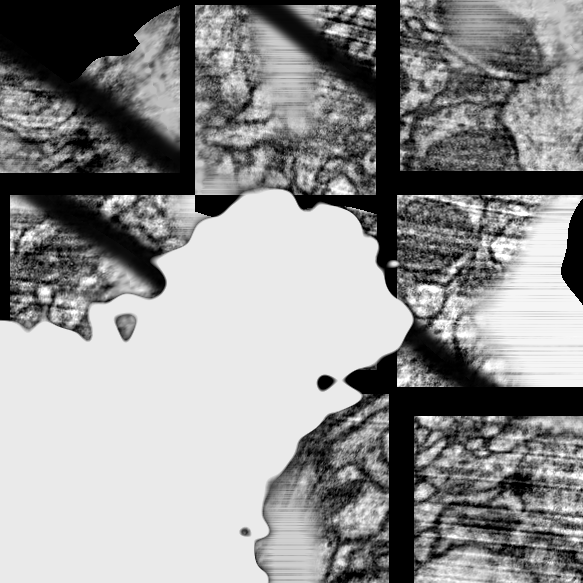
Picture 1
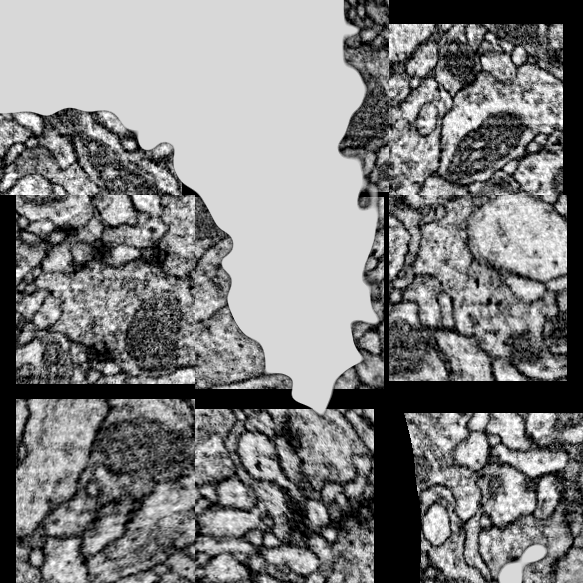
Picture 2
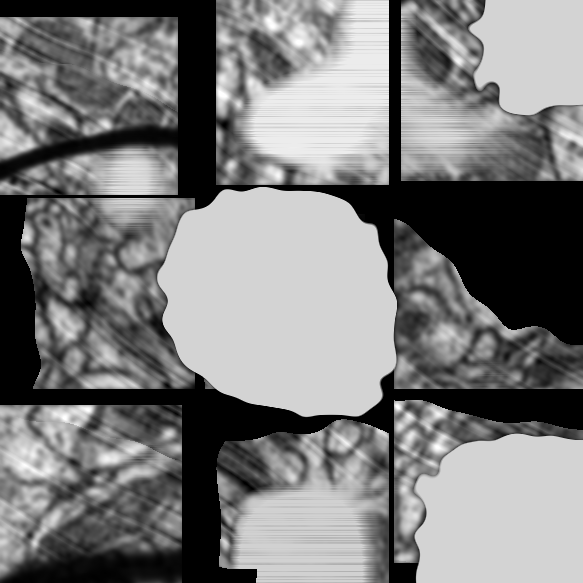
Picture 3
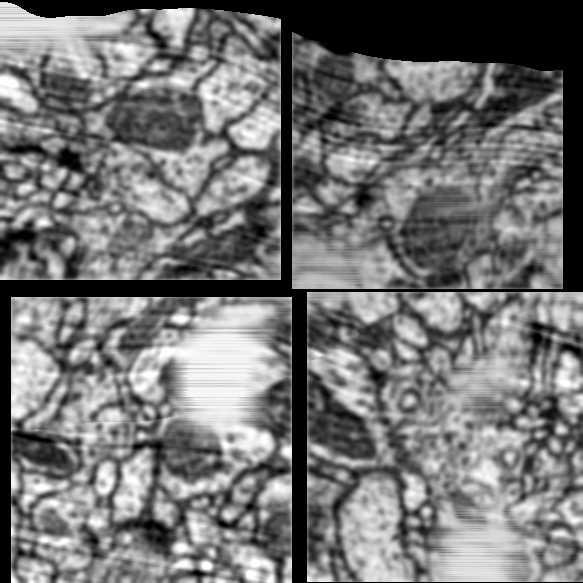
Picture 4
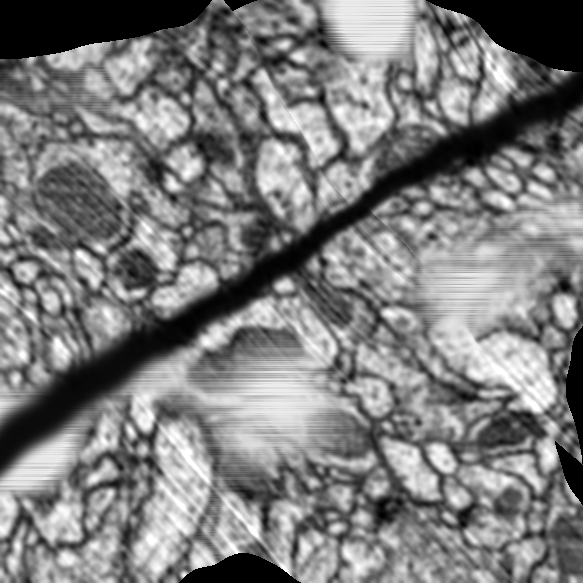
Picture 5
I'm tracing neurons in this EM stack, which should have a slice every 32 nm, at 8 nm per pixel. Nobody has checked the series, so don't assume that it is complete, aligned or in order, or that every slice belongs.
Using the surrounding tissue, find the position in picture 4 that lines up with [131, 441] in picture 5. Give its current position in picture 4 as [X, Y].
[425, 518]

